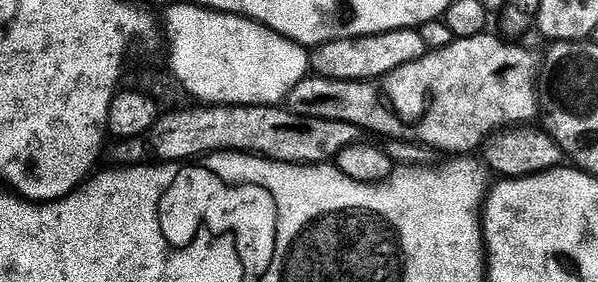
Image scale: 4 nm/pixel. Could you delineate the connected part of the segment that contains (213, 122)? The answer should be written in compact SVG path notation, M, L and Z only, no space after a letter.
M191 105L188 111L160 114L145 138L121 139L111 151L112 164L139 165L147 151L159 163L185 163L220 151L262 155L279 163L331 163L341 149L360 140L359 128L345 121L299 115L286 105Z

